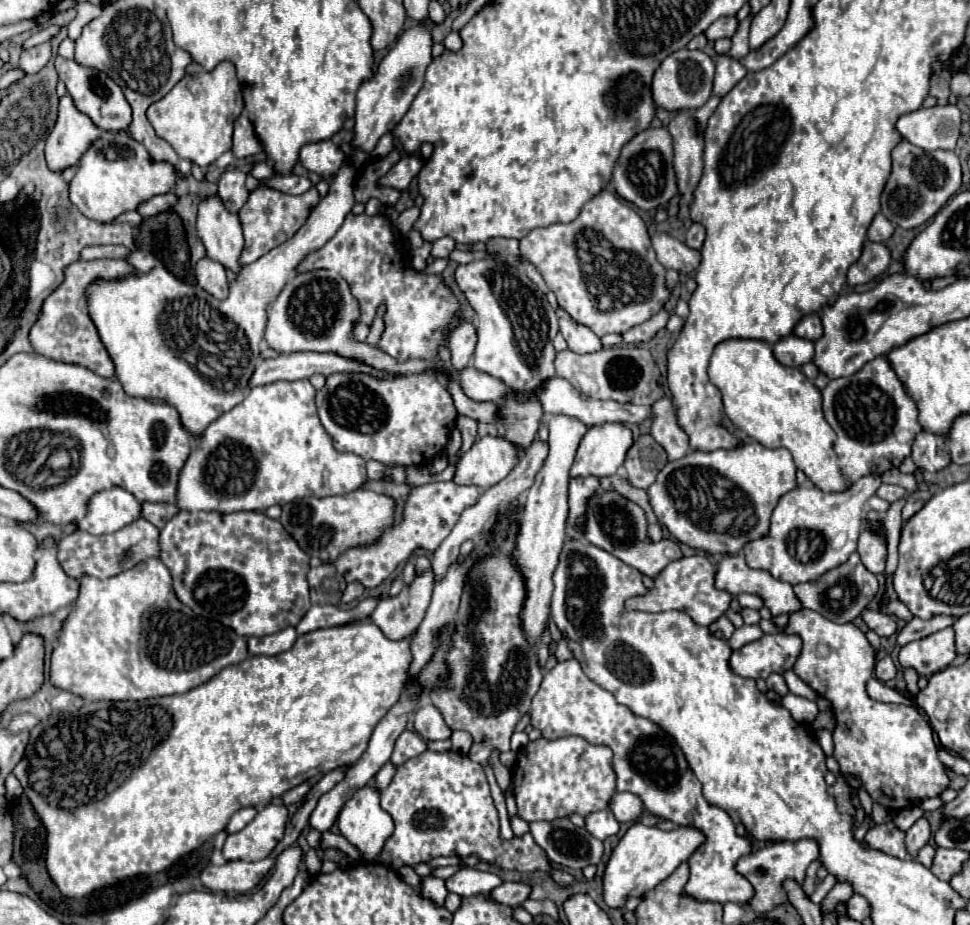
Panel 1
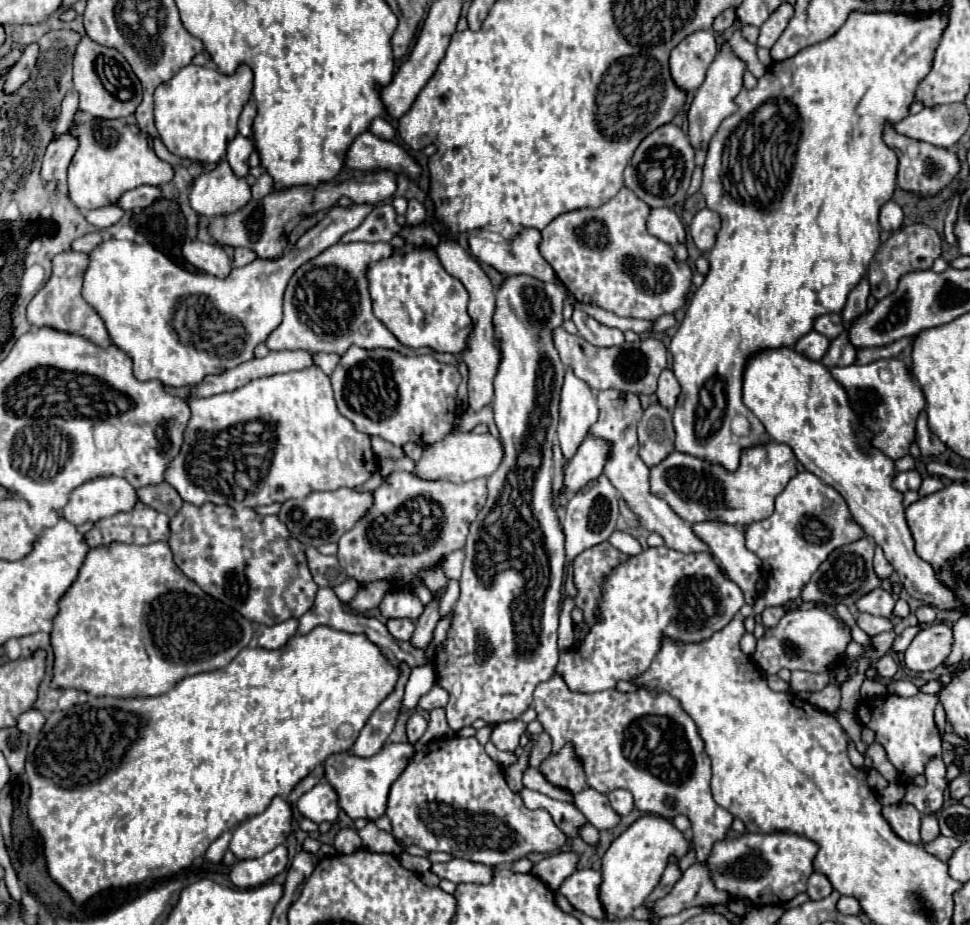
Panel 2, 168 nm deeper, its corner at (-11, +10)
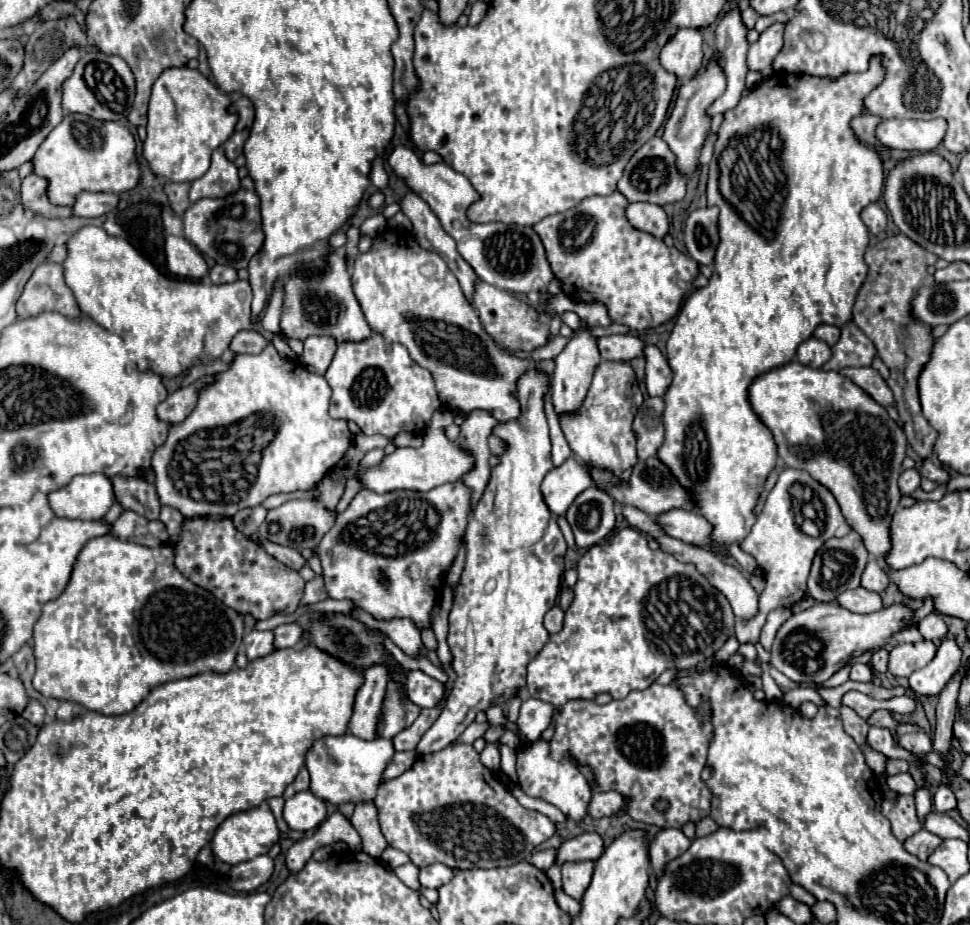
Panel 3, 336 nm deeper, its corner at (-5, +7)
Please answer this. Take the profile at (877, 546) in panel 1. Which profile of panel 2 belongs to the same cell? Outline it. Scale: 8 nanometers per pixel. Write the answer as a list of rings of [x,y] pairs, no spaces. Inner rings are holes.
[[[876,547],[876,555],[874,555],[874,571],[876,571],[876,575],[878,575],[880,581],[888,579],[888,577],[892,575],[892,571],[894,571],[894,569],[890,567],[890,563],[886,561],[886,557],[884,557],[884,553],[882,553],[880,547]]]

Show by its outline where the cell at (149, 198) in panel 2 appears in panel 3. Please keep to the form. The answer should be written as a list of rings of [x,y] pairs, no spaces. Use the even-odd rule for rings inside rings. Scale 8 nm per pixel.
[[[80,194],[80,198],[76,198],[76,206],[72,208],[76,216],[84,216],[84,218],[98,218],[104,216],[108,212],[112,212],[118,206],[120,198],[116,194]]]

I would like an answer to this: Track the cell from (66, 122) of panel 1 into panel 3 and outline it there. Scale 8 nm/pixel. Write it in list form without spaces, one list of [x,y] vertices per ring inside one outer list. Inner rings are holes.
[[[30,174],[22,180],[22,204],[24,208],[42,214],[46,218],[68,218],[72,216],[70,208],[62,208],[62,206],[54,206],[48,200],[48,180],[44,176],[36,176]]]

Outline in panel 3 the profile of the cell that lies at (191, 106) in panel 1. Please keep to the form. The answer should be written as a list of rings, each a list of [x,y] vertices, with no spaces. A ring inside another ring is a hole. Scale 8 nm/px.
[[[168,68],[154,82],[148,108],[148,138],[144,142],[144,156],[152,172],[166,176],[172,182],[192,182],[206,174],[212,152],[222,146],[234,132],[236,114],[230,112],[232,98],[218,90],[198,70]]]

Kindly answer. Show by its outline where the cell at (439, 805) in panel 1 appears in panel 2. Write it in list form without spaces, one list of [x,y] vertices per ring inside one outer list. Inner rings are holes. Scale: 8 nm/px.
[[[444,737],[434,741],[424,753],[416,753],[390,787],[386,817],[392,823],[392,835],[406,845],[418,845],[424,851],[444,851],[488,867],[510,865],[530,853],[556,851],[568,839],[550,819],[548,811],[530,811],[522,803],[522,797],[508,787],[504,769],[488,757],[476,737]]]

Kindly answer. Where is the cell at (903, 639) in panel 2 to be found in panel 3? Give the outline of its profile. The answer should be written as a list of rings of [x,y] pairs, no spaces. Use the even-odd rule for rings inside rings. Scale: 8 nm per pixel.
[[[878,648],[876,652],[874,652],[874,656],[872,656],[872,666],[874,666],[874,670],[878,672],[878,674],[884,674],[886,672],[886,668],[888,668],[888,648]]]

